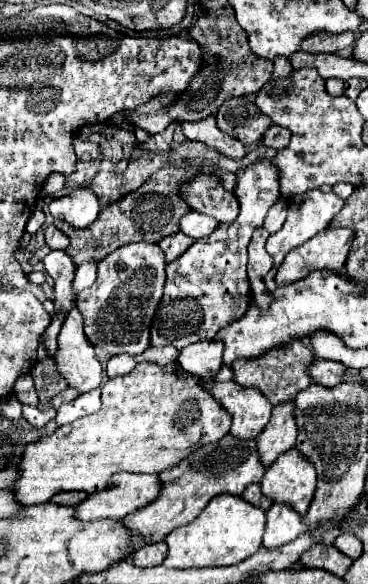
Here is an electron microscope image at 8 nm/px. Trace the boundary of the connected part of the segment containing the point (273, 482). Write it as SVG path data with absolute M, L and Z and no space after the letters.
M296 448L282 454L264 474L262 492L274 504L286 504L300 516L306 514L316 488L316 472L310 462L302 462Z

